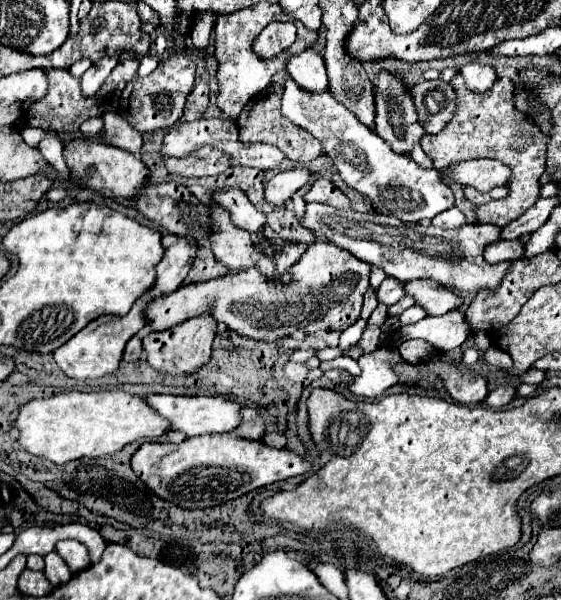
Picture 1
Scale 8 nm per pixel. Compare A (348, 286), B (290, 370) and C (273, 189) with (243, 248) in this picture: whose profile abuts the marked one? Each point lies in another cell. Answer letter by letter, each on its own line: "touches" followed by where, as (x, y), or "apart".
A: touches (258, 270)
B: apart
C: apart

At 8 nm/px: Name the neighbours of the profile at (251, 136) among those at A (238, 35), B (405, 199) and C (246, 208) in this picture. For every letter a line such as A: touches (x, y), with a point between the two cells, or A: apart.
A: touches (245, 104)
B: touches (296, 124)
C: apart

